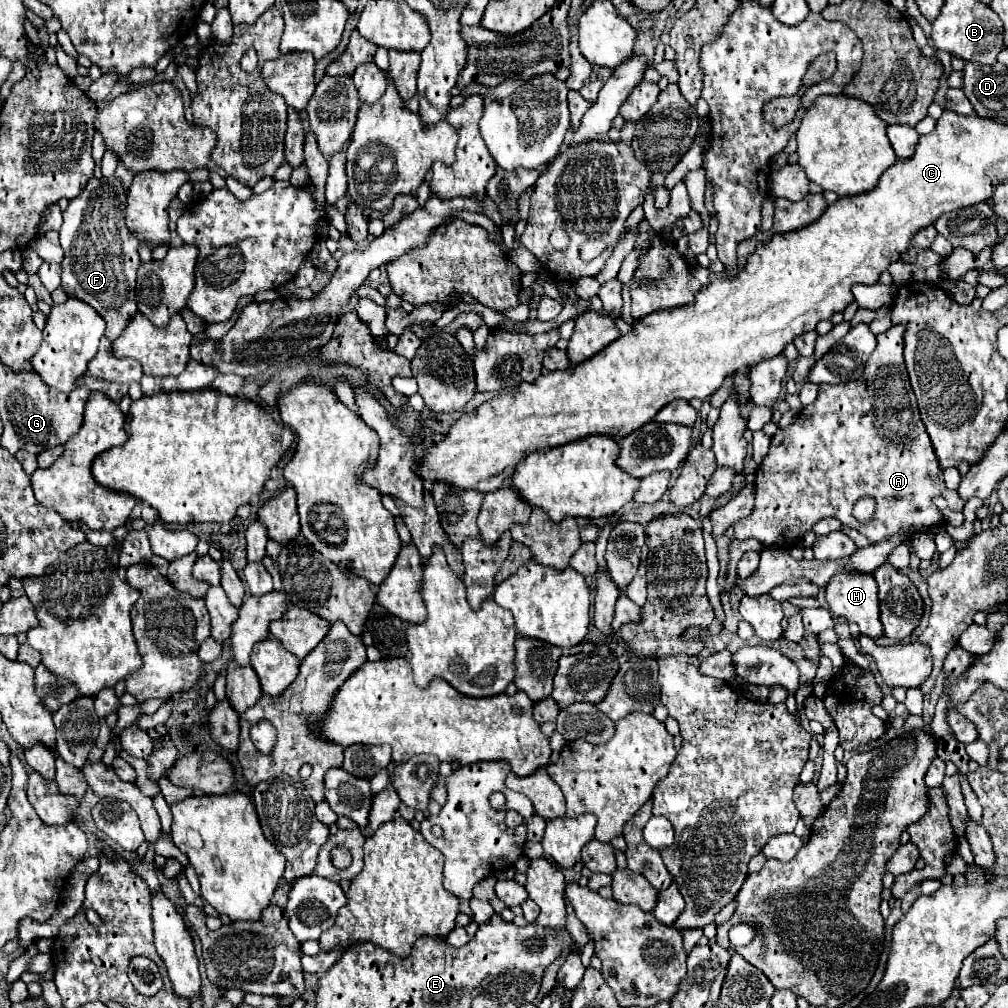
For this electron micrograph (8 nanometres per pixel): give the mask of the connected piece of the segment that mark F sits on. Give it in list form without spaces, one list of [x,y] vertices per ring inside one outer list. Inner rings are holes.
[[[93,178],[85,186],[83,194],[69,202],[63,212],[65,222],[59,230],[61,246],[65,250],[61,262],[61,288],[67,296],[83,300],[101,314],[107,322],[105,336],[109,340],[117,340],[137,314],[135,272],[141,260],[137,254],[139,242],[125,226],[125,200],[127,194],[117,178]],[[97,222],[103,222],[103,230],[97,230]]]

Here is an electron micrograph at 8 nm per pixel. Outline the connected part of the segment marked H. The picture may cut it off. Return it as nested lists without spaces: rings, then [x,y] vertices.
[[[839,572],[825,586],[825,598],[835,616],[843,616],[847,622],[855,622],[859,632],[869,638],[881,638],[883,628],[879,620],[877,582],[871,574]]]

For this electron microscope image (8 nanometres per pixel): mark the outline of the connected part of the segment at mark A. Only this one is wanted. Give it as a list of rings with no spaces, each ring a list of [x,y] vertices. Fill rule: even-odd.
[[[897,324],[893,326],[891,330],[883,332],[877,336],[877,348],[875,352],[869,356],[867,360],[867,366],[865,366],[865,372],[863,376],[857,380],[857,382],[849,382],[849,384],[837,384],[837,386],[821,386],[819,390],[819,396],[817,400],[811,404],[811,406],[805,406],[797,420],[787,426],[787,428],[779,428],[775,434],[773,434],[773,440],[771,440],[771,448],[769,448],[769,454],[765,456],[765,460],[761,462],[759,470],[755,472],[755,508],[751,512],[749,518],[745,520],[739,520],[733,530],[735,530],[735,540],[747,540],[747,538],[755,538],[759,540],[761,544],[765,544],[767,548],[791,548],[789,544],[795,544],[799,542],[811,528],[817,520],[823,520],[823,518],[837,518],[841,520],[845,526],[849,528],[855,528],[859,530],[861,534],[865,534],[869,538],[871,544],[875,544],[877,540],[885,540],[893,534],[897,534],[899,530],[929,530],[929,528],[935,528],[939,526],[943,520],[943,514],[935,508],[933,504],[933,498],[941,494],[941,490],[945,488],[945,482],[943,482],[943,472],[937,464],[937,456],[933,452],[933,446],[931,446],[931,440],[929,440],[929,434],[925,432],[925,426],[919,418],[919,408],[917,408],[917,400],[915,400],[915,394],[911,390],[911,382],[909,382],[909,376],[907,376],[907,368],[905,368],[905,360],[903,360],[903,334],[905,334],[905,324]],[[861,496],[873,496],[877,498],[877,512],[875,516],[861,524],[853,518],[853,506],[855,502],[861,498]]]

